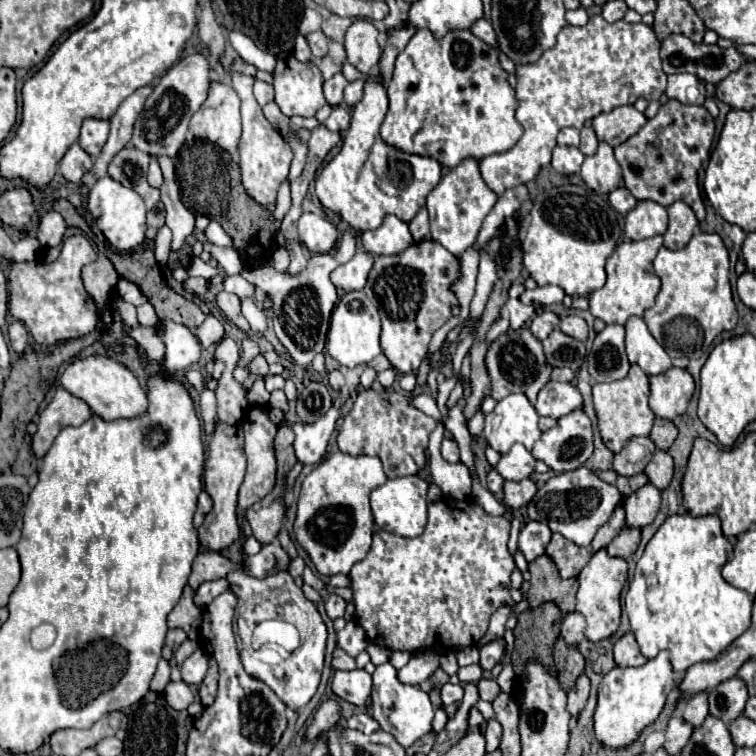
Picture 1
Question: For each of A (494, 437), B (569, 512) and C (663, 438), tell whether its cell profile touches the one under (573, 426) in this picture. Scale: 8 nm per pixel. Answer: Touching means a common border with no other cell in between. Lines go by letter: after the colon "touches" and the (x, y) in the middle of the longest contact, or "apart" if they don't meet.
A: touches (537, 440)
B: touches (570, 470)
C: apart

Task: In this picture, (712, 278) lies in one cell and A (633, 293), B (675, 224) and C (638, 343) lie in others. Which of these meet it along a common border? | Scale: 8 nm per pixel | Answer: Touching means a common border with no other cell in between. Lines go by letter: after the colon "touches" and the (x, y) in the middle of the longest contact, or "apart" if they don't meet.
A: touches (659, 280)
B: touches (680, 248)
C: touches (655, 339)

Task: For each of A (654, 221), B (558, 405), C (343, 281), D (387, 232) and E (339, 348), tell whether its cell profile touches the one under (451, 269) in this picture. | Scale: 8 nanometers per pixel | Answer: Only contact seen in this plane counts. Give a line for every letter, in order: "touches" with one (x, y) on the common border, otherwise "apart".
A: apart
B: apart
C: touches (369, 273)
D: touches (394, 254)
E: touches (379, 318)

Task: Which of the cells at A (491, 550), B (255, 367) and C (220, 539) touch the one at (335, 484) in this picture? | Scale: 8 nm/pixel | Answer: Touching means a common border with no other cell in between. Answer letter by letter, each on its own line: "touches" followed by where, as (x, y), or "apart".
A: touches (365, 555)
B: apart
C: apart

